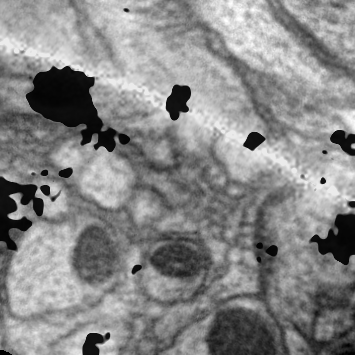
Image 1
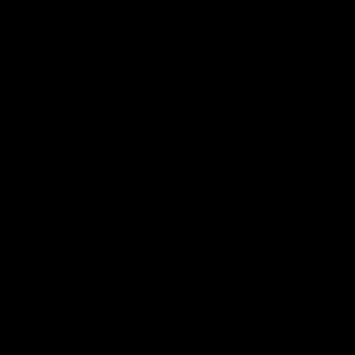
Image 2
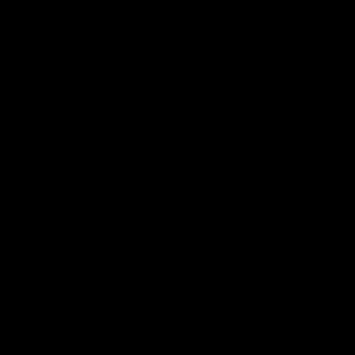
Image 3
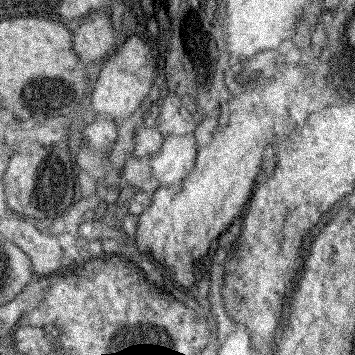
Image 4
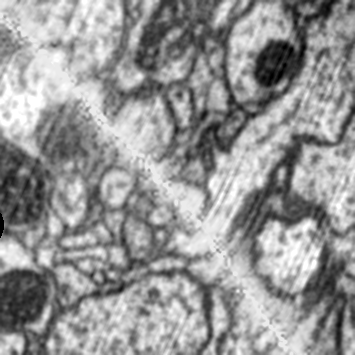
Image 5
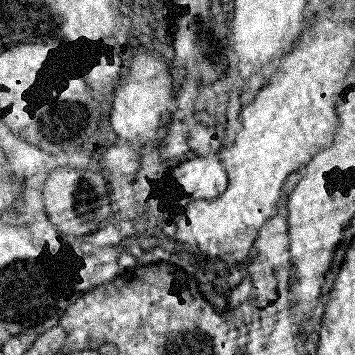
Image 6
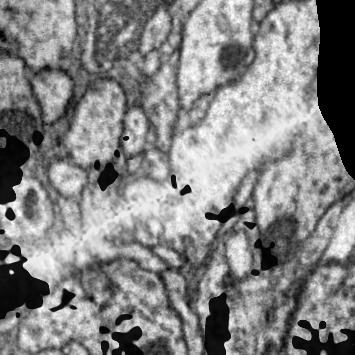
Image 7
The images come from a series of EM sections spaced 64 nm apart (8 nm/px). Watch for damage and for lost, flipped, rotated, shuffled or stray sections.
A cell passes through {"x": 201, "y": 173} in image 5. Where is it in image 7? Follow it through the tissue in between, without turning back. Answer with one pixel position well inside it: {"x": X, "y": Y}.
{"x": 155, "y": 162}

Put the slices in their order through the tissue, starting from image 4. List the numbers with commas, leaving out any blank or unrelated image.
4, 1, 6, 7, 5

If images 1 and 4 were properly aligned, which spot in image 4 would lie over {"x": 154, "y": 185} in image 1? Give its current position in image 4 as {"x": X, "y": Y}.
{"x": 118, "y": 141}

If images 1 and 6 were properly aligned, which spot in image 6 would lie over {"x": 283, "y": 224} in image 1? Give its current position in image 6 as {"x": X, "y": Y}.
{"x": 153, "y": 287}

